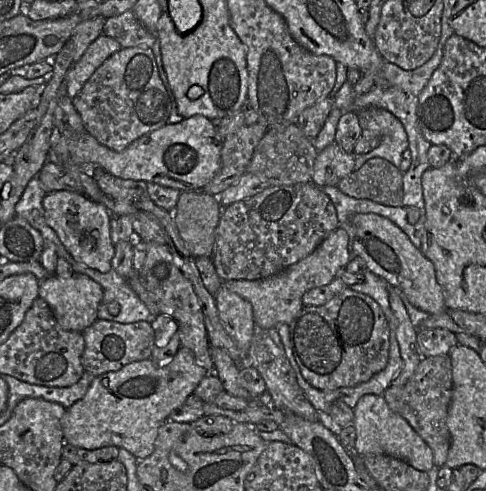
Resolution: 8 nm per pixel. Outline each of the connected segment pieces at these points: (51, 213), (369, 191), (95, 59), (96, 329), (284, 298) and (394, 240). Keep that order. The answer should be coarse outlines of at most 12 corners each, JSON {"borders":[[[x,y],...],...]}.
{"borders":[[[81,193],[42,201],[73,259],[101,273],[114,255],[111,214]],[[374,157],[341,179],[353,198],[399,207],[403,174]],[[104,34],[86,49],[68,75],[72,99],[120,43]],[[97,319],[82,365],[98,376],[152,356],[151,323]],[[340,226],[302,260],[257,280],[226,280],[256,325],[290,324],[302,297],[351,256]],[[354,214],[353,250],[429,315],[447,310],[433,263],[397,225]]]}

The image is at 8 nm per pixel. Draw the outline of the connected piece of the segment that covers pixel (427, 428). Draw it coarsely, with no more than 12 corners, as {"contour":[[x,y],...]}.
{"contour":[[449,354],[422,357],[405,385],[383,393],[445,465]]}

